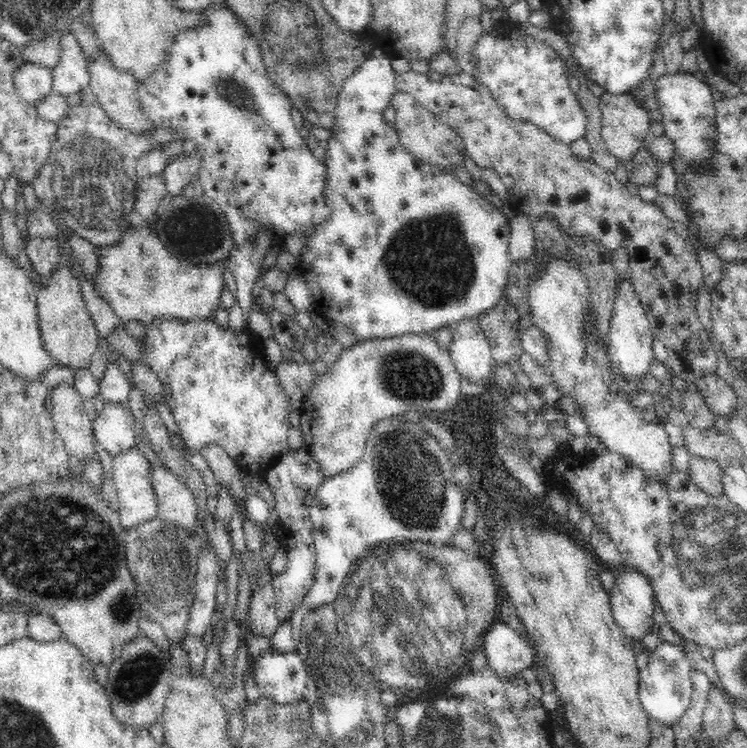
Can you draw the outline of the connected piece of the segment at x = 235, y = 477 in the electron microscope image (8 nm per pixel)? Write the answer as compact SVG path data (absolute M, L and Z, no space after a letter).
M209 443L207 446L200 449L199 452L206 460L208 466L212 469L214 477L222 486L225 486L226 491L232 496L233 500L244 500L244 507L246 507L245 501L249 495L246 493L243 482L241 482L241 476L239 476L239 468L237 467L237 464L230 455L226 453L226 449L218 443Z

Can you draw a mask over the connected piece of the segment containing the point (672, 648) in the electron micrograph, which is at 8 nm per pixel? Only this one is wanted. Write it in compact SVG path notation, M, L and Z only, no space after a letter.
M661 641L650 653L649 661L643 669L639 669L639 702L643 711L658 722L668 726L676 724L686 713L691 704L692 683L690 680L693 666L678 644Z

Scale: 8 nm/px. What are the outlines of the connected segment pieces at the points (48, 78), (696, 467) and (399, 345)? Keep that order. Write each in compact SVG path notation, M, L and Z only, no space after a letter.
M26 63L16 74L16 90L28 104L36 105L53 93L54 77L47 67Z
M692 457L689 462L690 480L696 483L698 487L707 494L714 497L725 496L724 467L718 465L716 460L706 458Z
M428 333L424 335L405 334L387 339L359 341L342 350L340 358L330 366L327 373L316 376L311 389L305 394L301 410L299 430L304 447L322 468L324 477L348 471L364 453L368 438L375 425L388 416L396 416L408 410L453 410L460 402L461 374L455 367L449 348L440 348Z

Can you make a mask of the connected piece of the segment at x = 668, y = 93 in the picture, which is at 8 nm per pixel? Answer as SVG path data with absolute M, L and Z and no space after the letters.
M679 72L661 75L655 83L656 102L665 128L663 134L674 143L675 154L684 162L700 163L709 154L709 144L713 138L714 98L711 87L699 77Z

